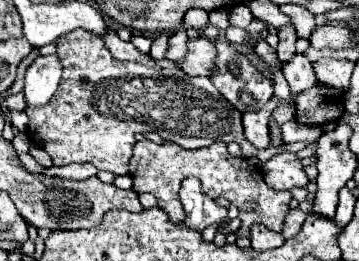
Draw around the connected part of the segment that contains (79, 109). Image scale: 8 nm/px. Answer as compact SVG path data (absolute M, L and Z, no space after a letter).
M76 28L74 32L64 34L58 42L56 54L64 66L64 74L56 94L43 107L24 109L29 117L28 138L52 156L54 166L90 162L98 170L108 170L116 176L128 174L128 162L132 158L132 136L136 132L158 132L164 140L172 140L188 150L204 148L218 140L224 144L236 142L244 158L257 157L263 163L284 151L297 153L309 144L299 141L258 150L244 138L242 114L230 106L230 102L214 88L208 78L186 76L186 72L182 72L180 68L148 68L138 62L118 62L110 56L110 52L106 52L106 48L102 46L102 38L94 32Z

